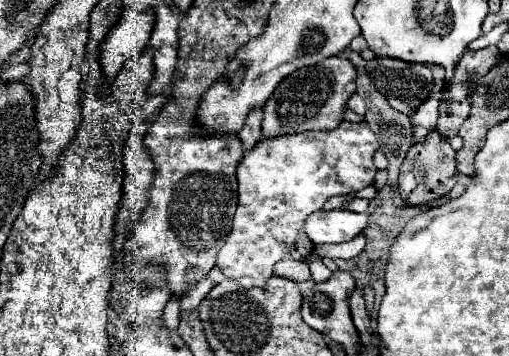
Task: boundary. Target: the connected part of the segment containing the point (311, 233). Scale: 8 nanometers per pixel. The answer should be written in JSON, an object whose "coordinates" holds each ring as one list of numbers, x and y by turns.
{"coordinates":[[376,195,369,201,369,209,365,213,351,213,343,209,333,209,333,211,319,209,305,219,303,231,313,245,351,241,367,227,367,221,371,213,377,209,379,202,379,195]]}

